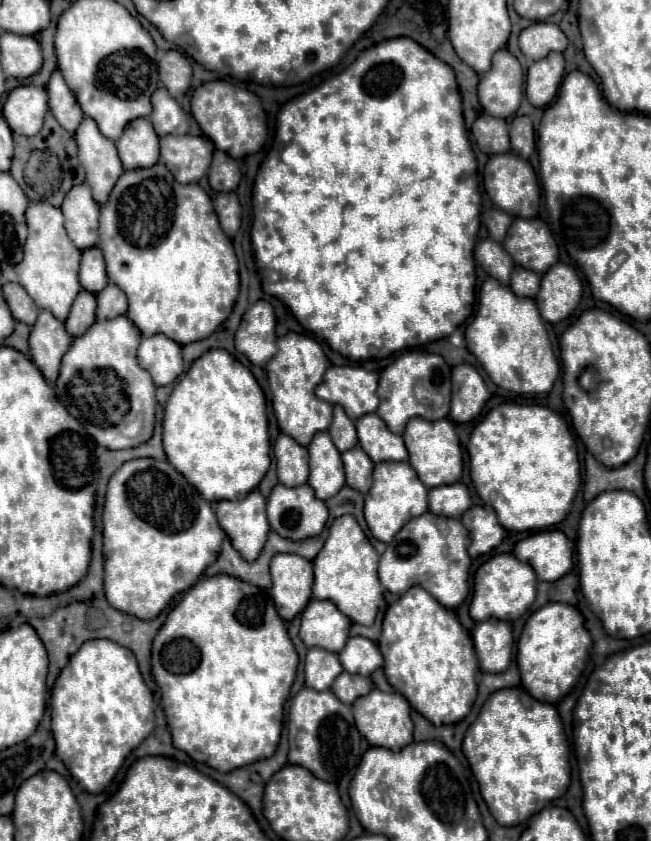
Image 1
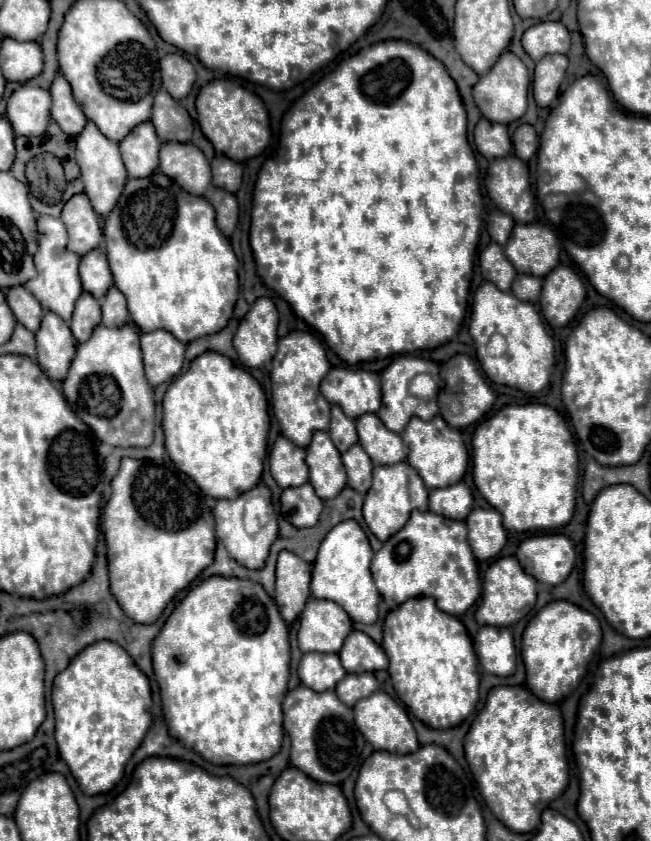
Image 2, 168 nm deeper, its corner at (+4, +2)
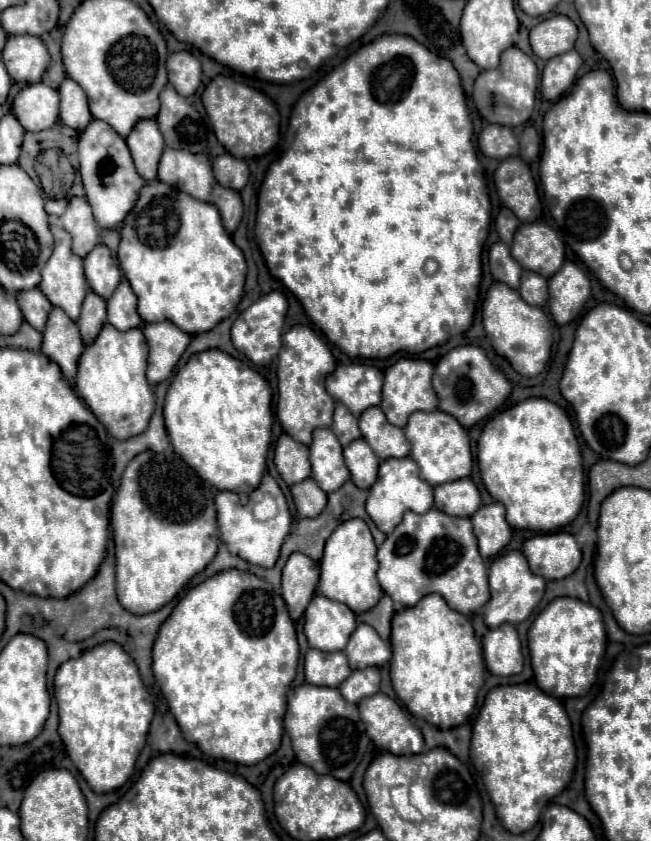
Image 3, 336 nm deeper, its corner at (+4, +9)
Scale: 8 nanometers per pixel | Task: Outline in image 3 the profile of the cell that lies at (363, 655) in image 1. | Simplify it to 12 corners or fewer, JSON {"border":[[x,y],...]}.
{"border":[[361,623],[345,653],[351,669],[381,667],[391,645]]}

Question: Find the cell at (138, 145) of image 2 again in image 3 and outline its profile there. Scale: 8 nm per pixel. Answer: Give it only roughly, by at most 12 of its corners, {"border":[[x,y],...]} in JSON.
{"border":[[155,119],[139,121],[125,141],[139,175],[157,179],[165,149]]}

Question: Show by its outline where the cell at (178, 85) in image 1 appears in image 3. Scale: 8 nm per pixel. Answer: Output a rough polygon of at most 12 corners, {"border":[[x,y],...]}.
{"border":[[187,51],[167,59],[169,83],[183,97],[201,85],[201,63]]}

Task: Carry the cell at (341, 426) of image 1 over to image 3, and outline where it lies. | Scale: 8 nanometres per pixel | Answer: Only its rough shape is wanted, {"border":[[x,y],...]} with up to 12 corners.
{"border":[[337,403],[331,429],[339,443],[361,437],[357,417]]}

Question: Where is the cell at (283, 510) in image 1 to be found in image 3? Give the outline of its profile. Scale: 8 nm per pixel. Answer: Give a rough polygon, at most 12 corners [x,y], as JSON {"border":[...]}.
{"border":[[313,479],[291,487],[299,517],[317,517],[327,493]]}

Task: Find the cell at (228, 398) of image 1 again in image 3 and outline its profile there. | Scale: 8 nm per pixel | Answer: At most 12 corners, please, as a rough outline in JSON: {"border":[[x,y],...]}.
{"border":[[193,355],[165,397],[175,453],[247,497],[265,473],[271,387]]}

